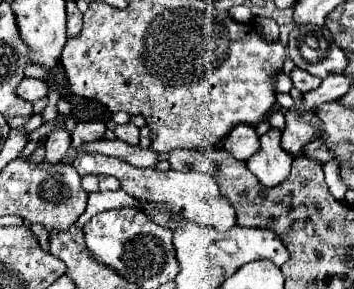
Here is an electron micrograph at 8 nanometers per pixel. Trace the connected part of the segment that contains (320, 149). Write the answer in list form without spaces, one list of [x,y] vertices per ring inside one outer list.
[[[318,138],[304,146],[304,156],[314,158],[314,160],[320,160],[320,162],[324,162],[324,164],[326,164],[330,158],[334,158],[332,154],[334,154],[334,152],[330,152],[330,150],[324,146],[324,142],[320,142]]]

